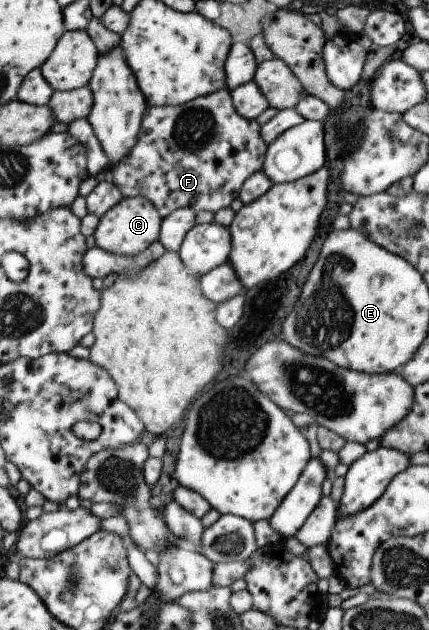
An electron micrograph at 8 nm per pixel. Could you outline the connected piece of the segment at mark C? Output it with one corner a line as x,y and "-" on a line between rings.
125,198
100,218
100,224
94,233
96,247
120,256
136,256
160,239
163,224
164,218
160,210
149,198

